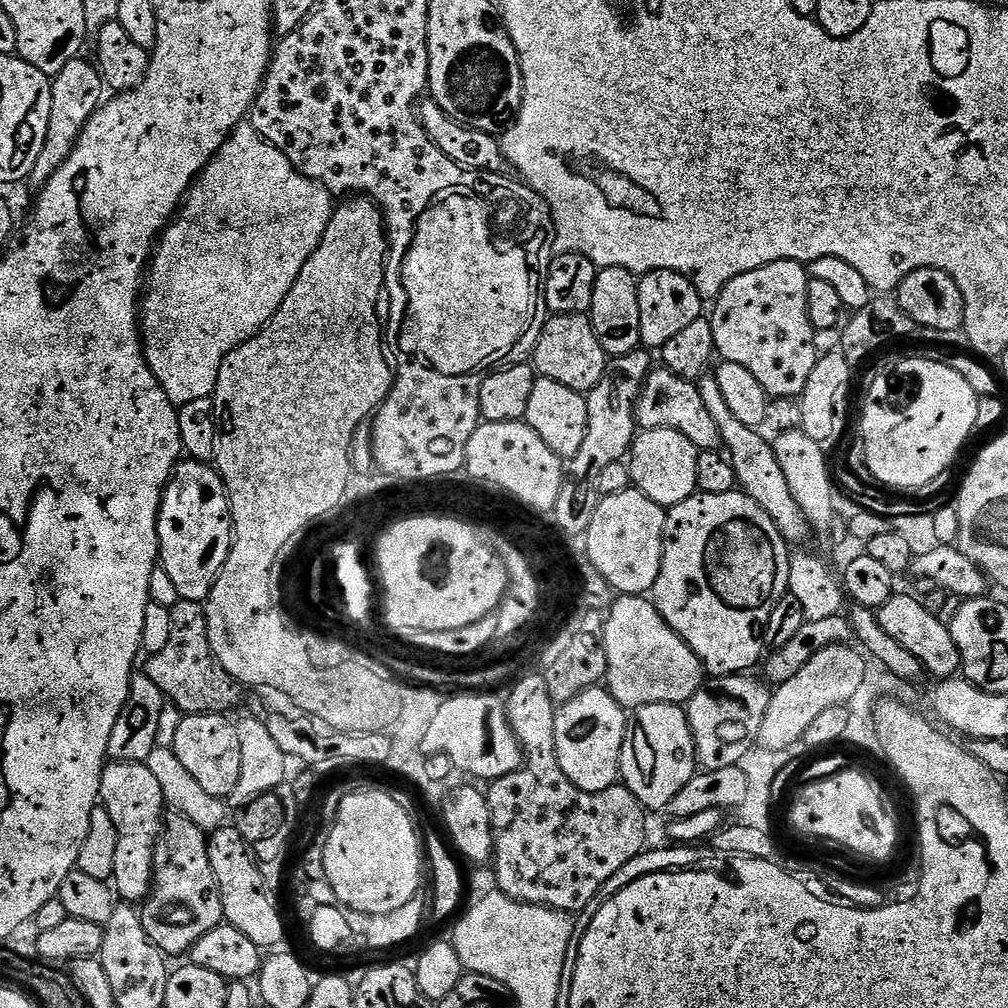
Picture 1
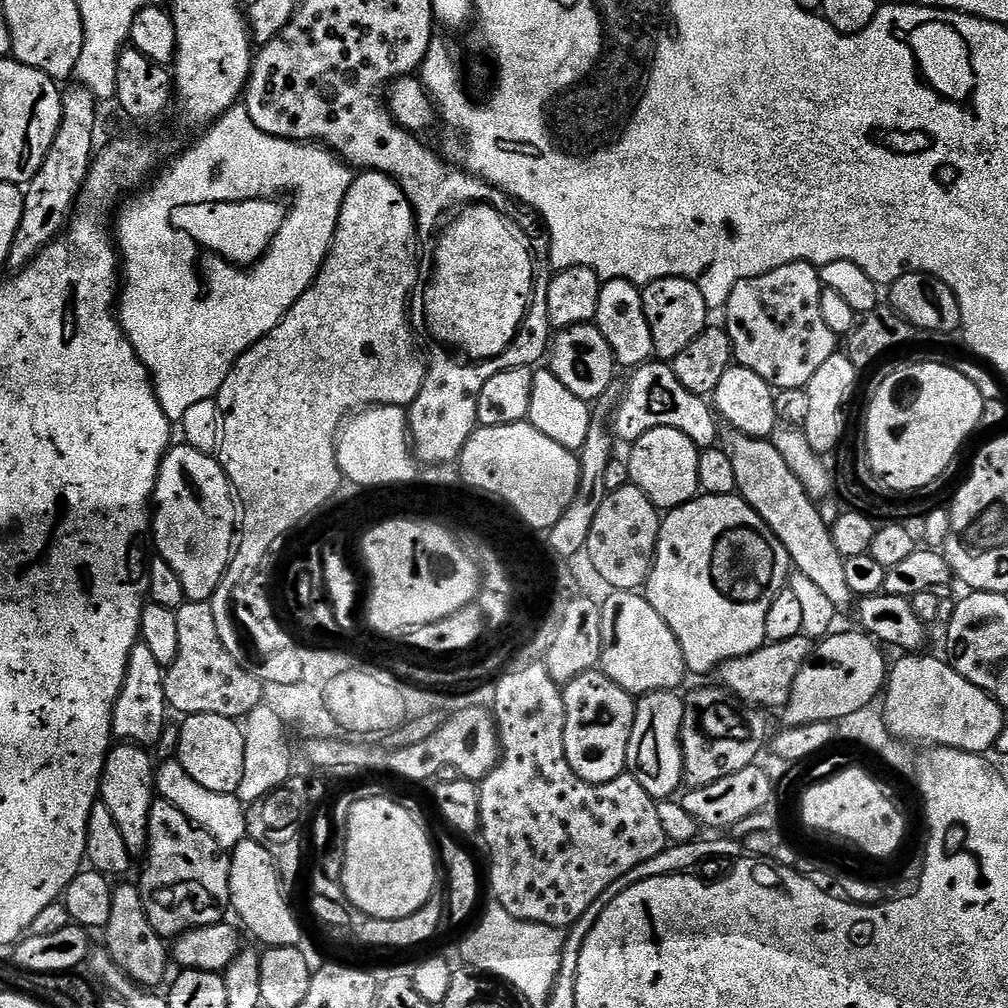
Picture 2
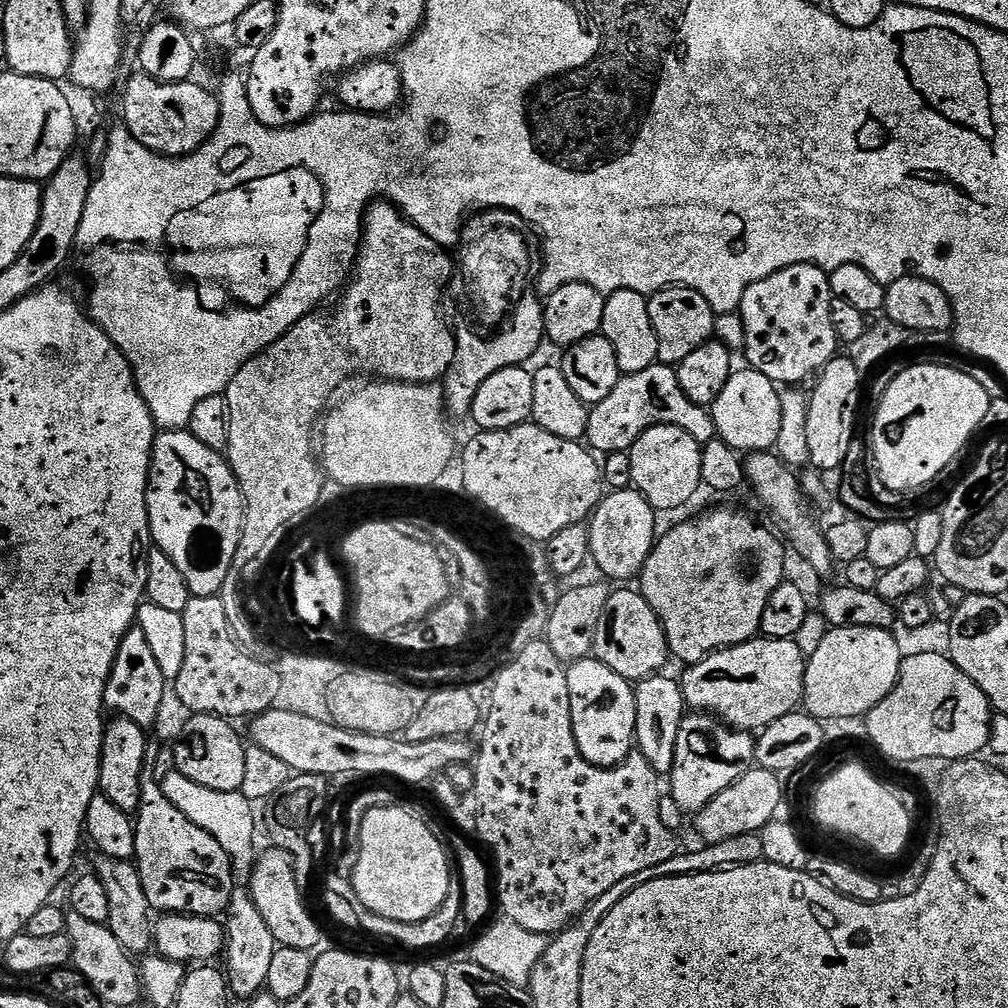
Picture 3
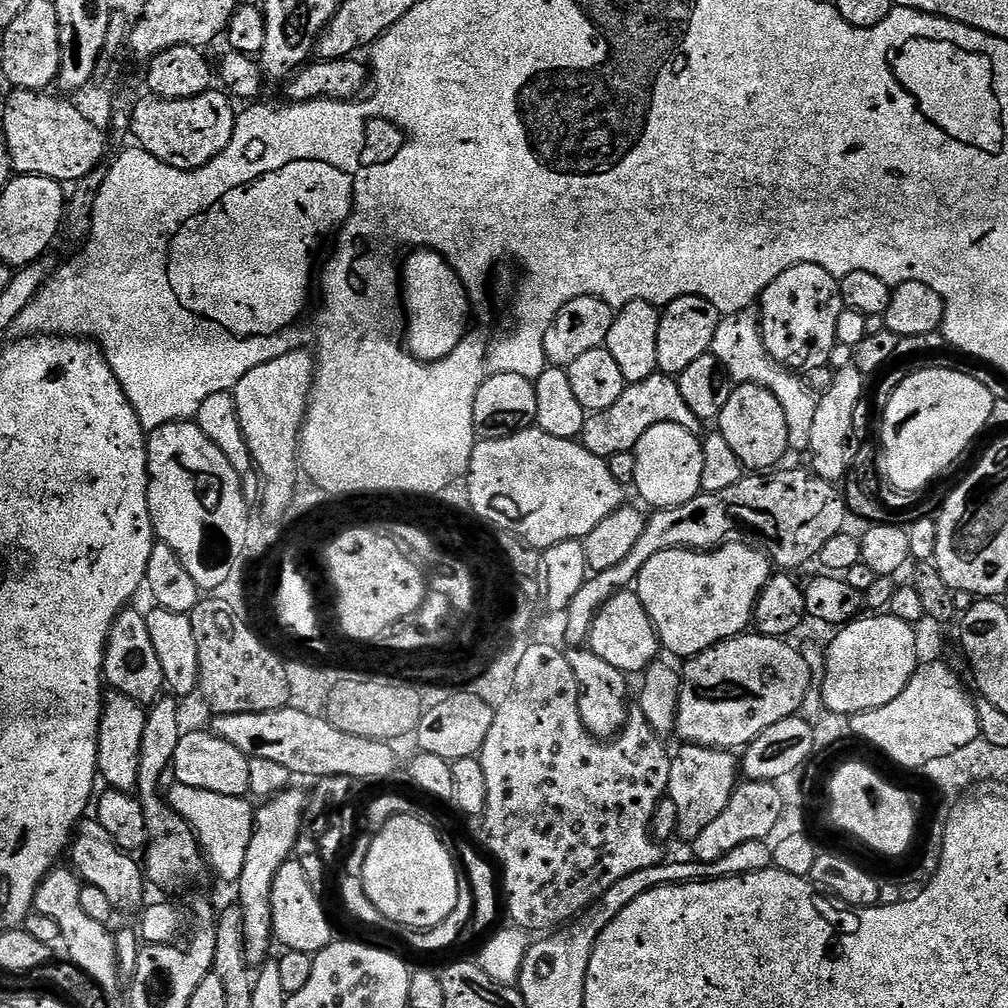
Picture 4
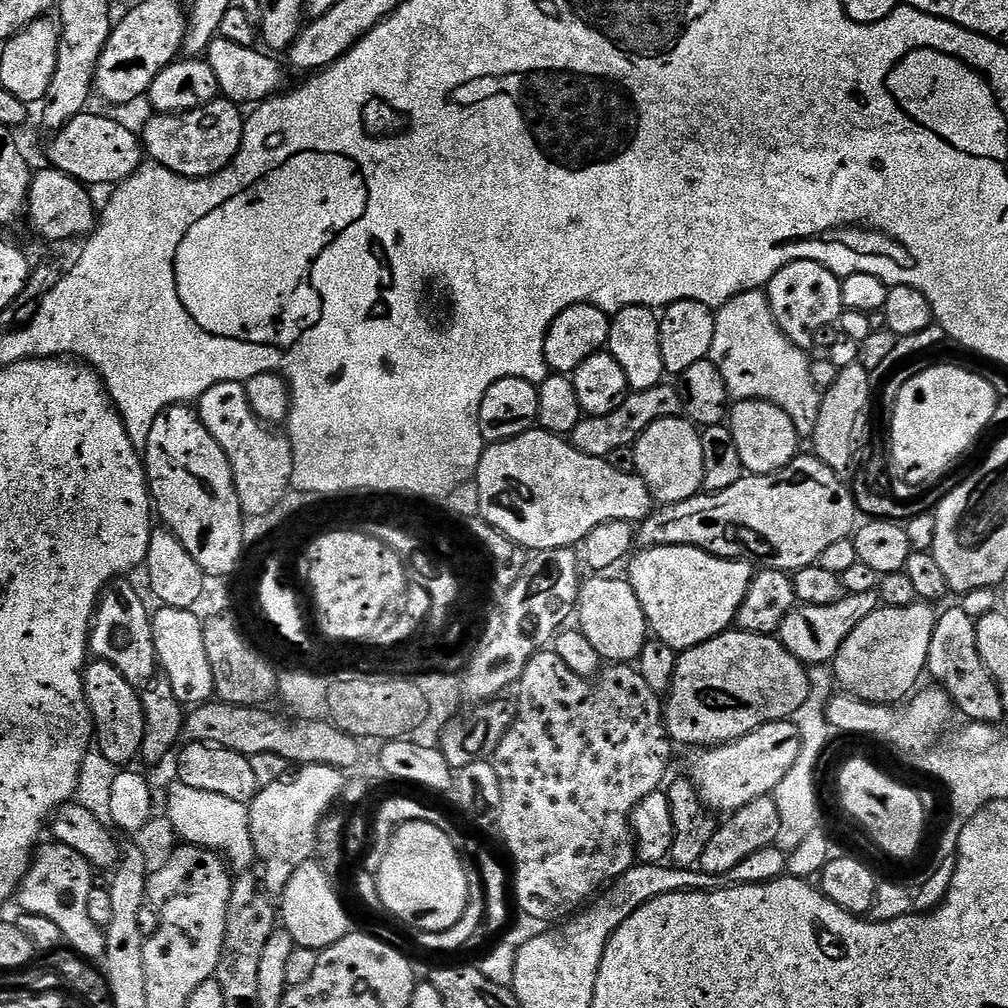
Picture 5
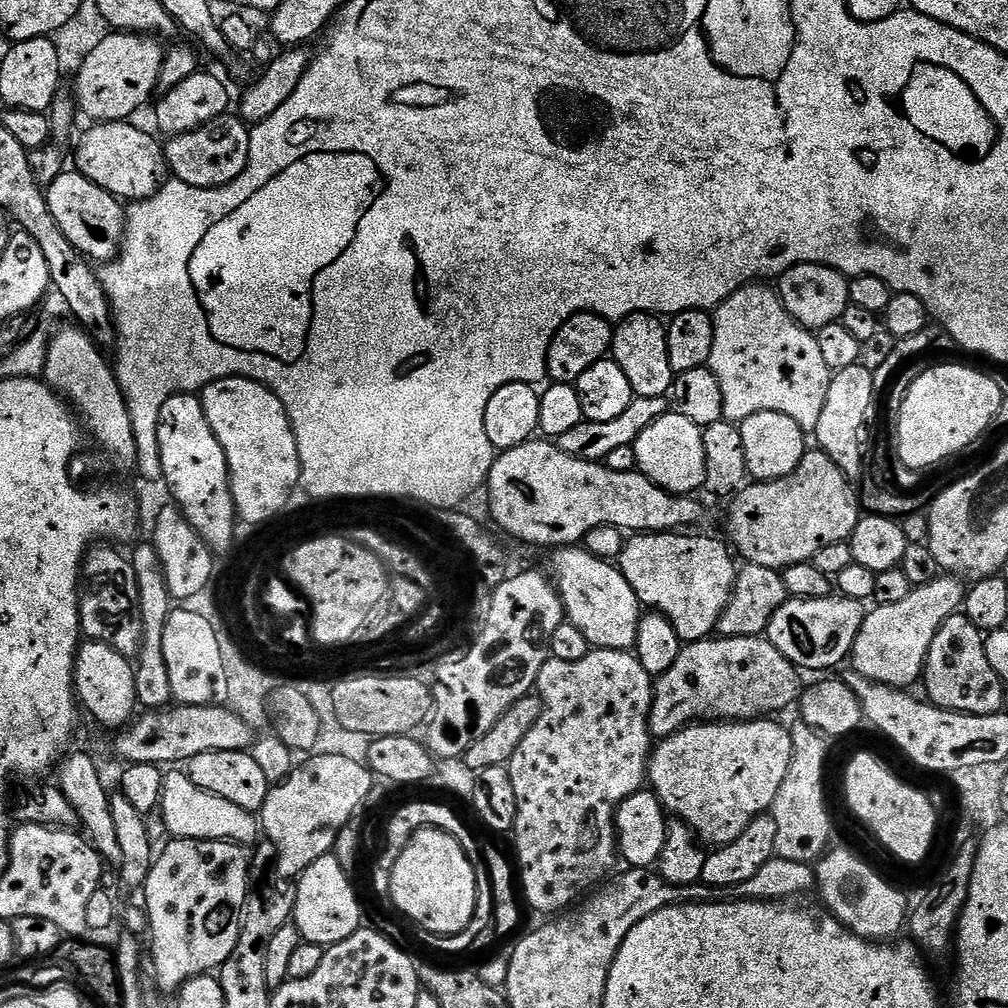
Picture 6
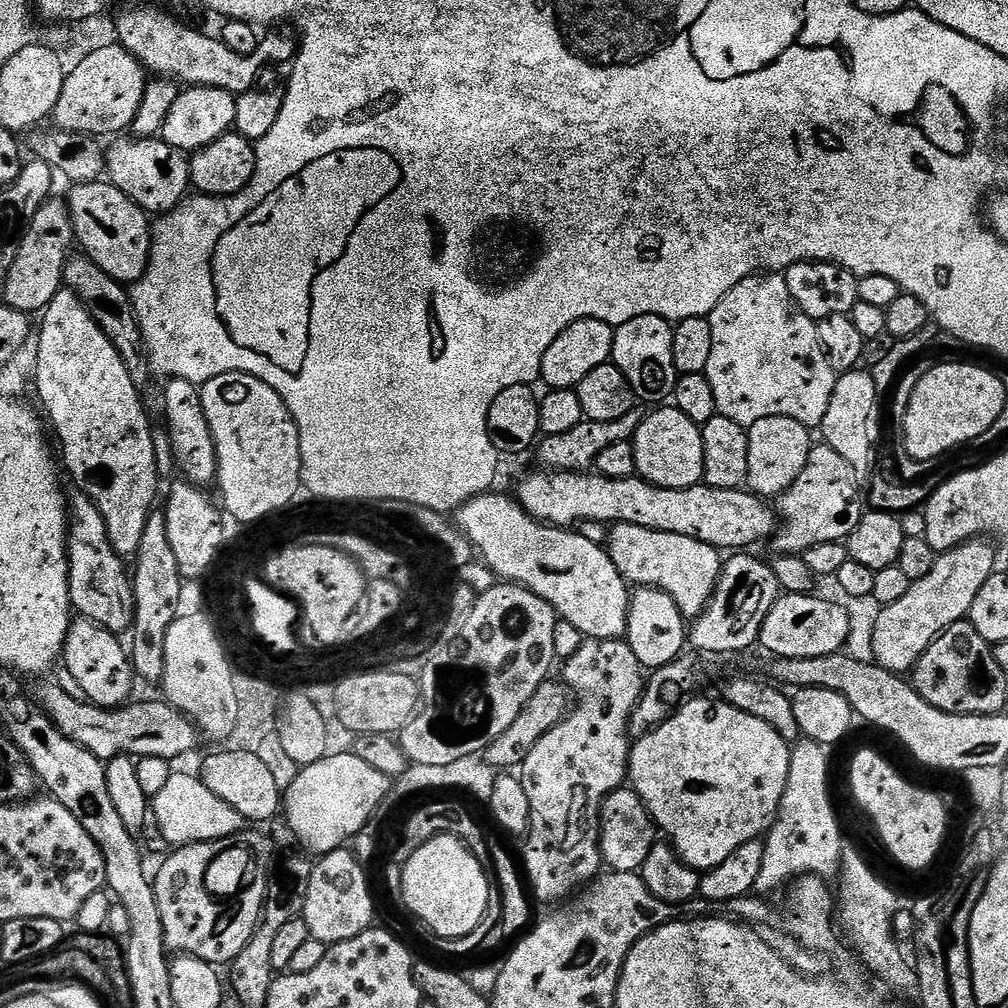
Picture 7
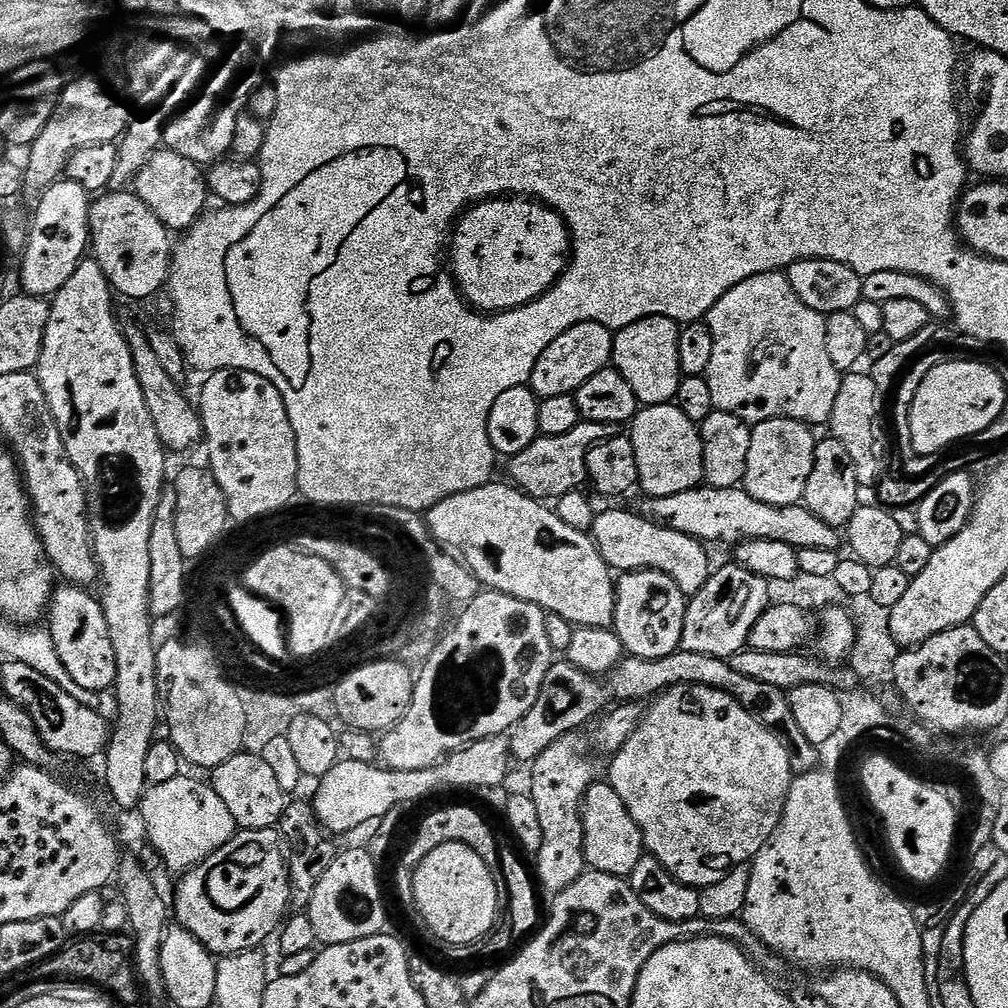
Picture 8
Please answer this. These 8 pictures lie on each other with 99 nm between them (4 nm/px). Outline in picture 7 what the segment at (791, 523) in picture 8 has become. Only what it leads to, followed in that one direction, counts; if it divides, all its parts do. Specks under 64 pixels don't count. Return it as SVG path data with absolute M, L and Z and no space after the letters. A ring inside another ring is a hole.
M536 470L521 482L518 502L535 520L553 528L568 530L584 520L600 520L605 526L637 524L666 534L682 534L721 550L751 549L751 544L769 539L778 524L777 513L751 491L718 490L703 482L689 488L659 488L636 476L615 480L599 474Z

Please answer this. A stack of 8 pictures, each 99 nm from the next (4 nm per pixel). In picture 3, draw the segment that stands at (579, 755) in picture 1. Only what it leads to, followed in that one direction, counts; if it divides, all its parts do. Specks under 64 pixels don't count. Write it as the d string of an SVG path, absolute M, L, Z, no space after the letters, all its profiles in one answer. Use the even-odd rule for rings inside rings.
M595 658L579 660L578 662L567 665L564 677L566 678L566 686L570 690L570 718L574 726L574 742L578 742L578 750L582 754L582 758L586 758L586 762L590 762L599 768L613 768L614 766L618 766L634 751L634 745L636 743L636 690L633 681L622 678L622 674L610 670L610 666L606 666L602 661Z

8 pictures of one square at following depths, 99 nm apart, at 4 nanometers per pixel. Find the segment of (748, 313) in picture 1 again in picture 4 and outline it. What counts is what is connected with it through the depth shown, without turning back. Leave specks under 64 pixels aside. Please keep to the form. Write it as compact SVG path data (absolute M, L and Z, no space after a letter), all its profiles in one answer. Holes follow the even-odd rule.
M799 264L790 270L786 270L782 274L778 274L778 278L774 278L774 282L770 282L770 286L766 286L766 290L762 293L758 301L758 315L760 318L760 332L764 336L764 345L768 351L768 357L775 364L789 370L801 370L800 368L820 368L832 356L832 351L837 351L836 331L838 330L838 314L842 311L840 303L840 285L837 277L832 276L826 270L822 270L822 266L814 266L813 264Z

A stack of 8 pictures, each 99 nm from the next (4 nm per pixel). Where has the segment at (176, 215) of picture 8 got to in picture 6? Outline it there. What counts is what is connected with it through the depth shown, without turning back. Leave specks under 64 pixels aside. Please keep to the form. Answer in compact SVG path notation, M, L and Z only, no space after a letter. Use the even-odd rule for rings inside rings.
M96 122L91 127L76 148L74 168L111 196L128 202L145 200L169 179L168 160L159 139L142 134L128 122Z

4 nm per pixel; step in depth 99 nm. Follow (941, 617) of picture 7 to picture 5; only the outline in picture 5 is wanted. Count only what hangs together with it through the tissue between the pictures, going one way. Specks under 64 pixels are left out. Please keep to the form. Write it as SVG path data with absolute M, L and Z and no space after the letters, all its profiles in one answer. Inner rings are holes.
M917 602L905 608L880 609L870 618L862 618L858 626L854 626L854 634L842 642L834 661L834 680L840 684L845 693L851 694L855 699L865 701L869 704L886 704L896 706L905 698L911 697L917 691L916 683L920 675L925 675L928 666L928 655L930 654L930 638L934 634L936 625L937 609L931 603Z

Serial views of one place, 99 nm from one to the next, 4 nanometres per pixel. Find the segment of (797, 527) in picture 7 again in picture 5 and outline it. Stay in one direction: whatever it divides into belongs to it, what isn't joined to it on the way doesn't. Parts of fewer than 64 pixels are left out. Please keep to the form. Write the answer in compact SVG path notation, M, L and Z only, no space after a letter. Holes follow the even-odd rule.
M797 454L782 470L765 476L745 474L727 490L704 492L682 502L653 507L648 517L639 521L636 544L641 549L658 546L694 546L711 556L727 560L747 560L764 568L795 574L819 561L820 555L831 543L849 539L858 524L858 509L851 487L815 454Z

